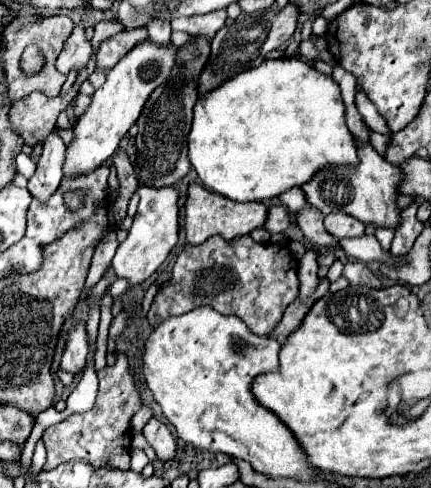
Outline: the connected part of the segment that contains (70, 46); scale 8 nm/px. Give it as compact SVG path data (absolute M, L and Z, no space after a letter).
M75 25L73 35L65 41L65 49L57 59L57 69L65 75L75 71L77 75L91 59L91 43L83 35L83 27Z

